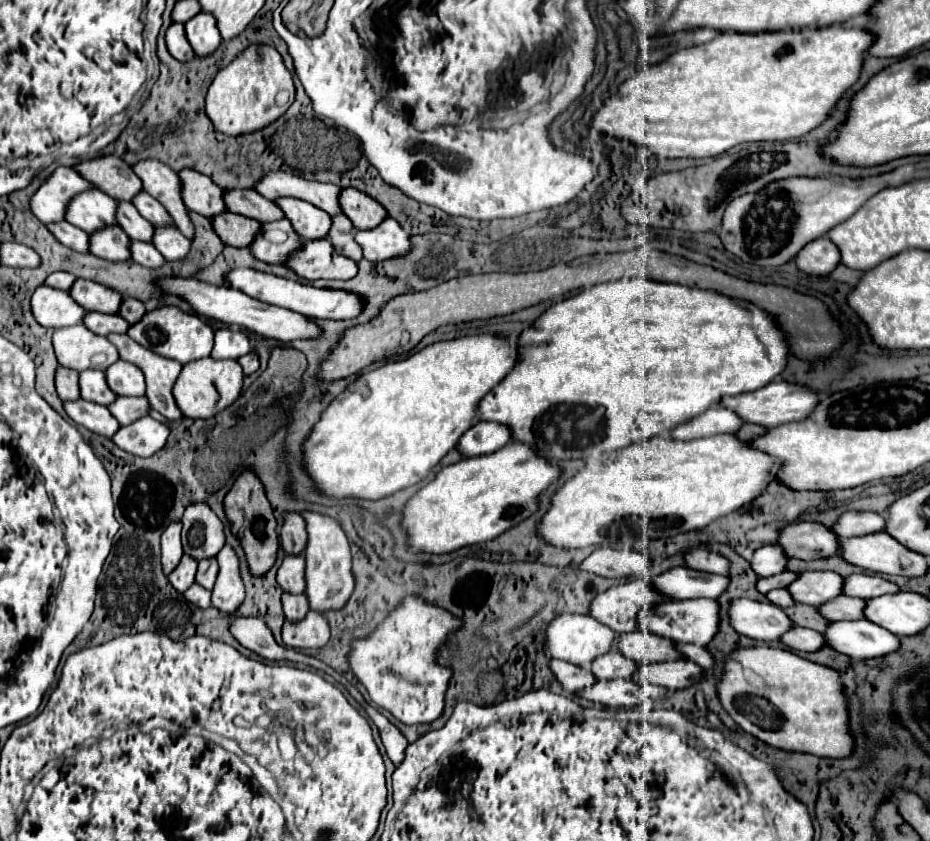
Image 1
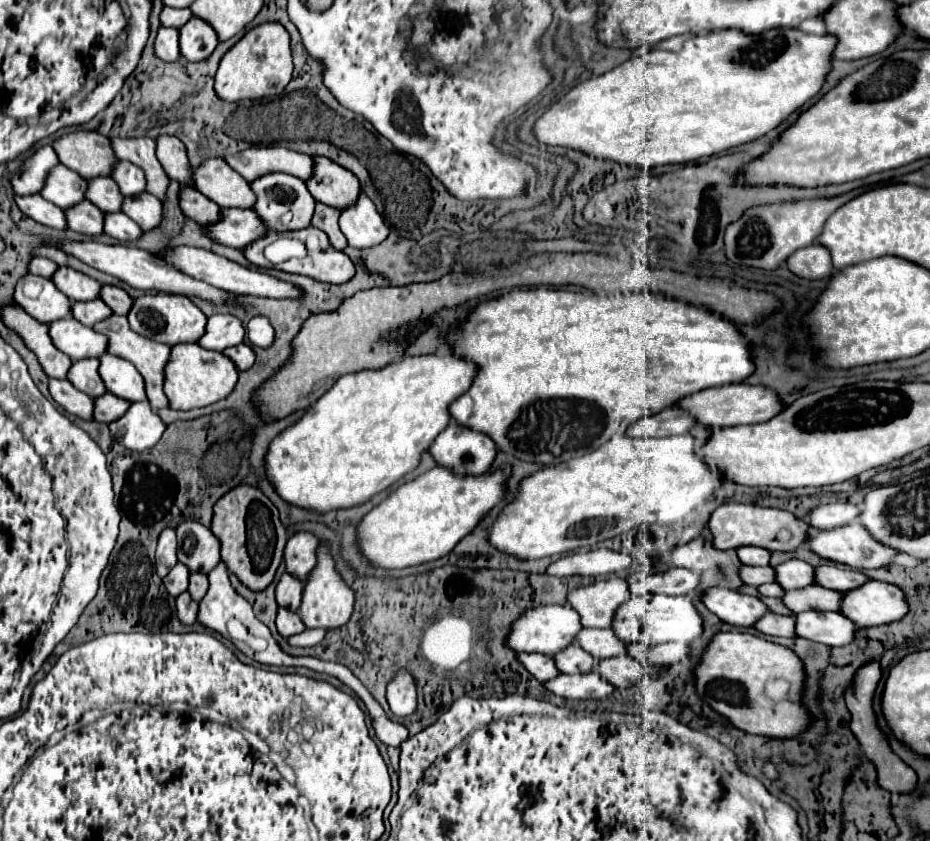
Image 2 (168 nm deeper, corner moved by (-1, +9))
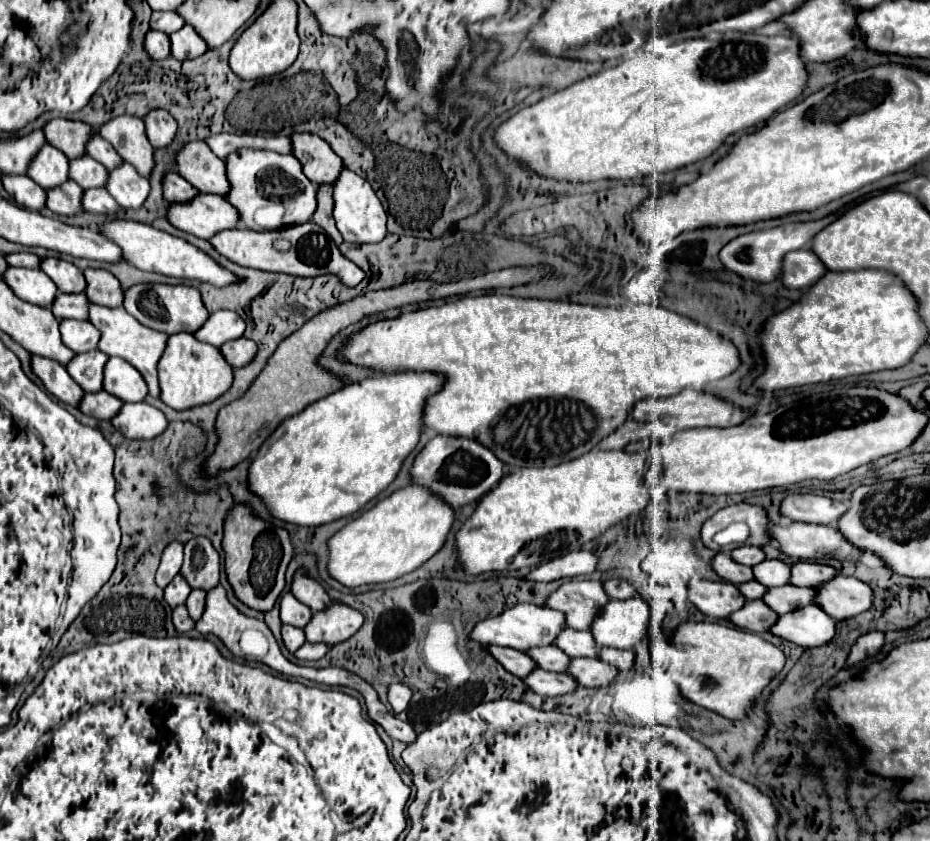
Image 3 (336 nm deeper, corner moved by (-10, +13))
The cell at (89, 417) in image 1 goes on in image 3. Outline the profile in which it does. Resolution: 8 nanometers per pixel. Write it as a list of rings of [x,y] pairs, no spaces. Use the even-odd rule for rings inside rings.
[[[33,355],[33,371],[37,377],[41,377],[49,393],[53,393],[63,403],[79,407],[83,399],[83,389],[71,379],[71,375],[67,373],[65,367],[61,367],[61,363]]]

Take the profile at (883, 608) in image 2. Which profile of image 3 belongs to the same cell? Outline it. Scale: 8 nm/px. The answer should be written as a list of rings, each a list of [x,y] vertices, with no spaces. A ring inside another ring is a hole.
[[[845,575],[827,581],[817,587],[817,591],[817,605],[837,621],[865,613],[865,609],[873,605],[873,591],[869,585]]]

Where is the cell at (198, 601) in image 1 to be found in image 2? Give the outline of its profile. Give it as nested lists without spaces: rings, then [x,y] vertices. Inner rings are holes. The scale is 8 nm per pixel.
[[[182,593],[176,599],[176,615],[178,615],[178,621],[182,625],[192,625],[196,621],[196,613],[198,613],[198,603],[192,601],[188,597],[188,593]]]

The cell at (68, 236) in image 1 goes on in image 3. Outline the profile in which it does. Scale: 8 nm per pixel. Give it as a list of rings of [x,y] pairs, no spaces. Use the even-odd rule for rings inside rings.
[[[3,175],[3,185],[19,205],[33,211],[45,209],[45,189],[27,175]]]

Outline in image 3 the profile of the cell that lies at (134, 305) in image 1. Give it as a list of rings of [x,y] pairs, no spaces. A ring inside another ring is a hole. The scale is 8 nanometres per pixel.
[[[87,269],[83,273],[87,279],[85,293],[93,303],[105,307],[123,307],[125,291],[117,277],[113,277],[105,269]]]

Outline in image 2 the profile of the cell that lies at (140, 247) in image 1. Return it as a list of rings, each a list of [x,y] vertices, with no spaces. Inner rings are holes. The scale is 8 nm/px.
[[[104,213],[104,233],[118,241],[134,241],[142,235],[140,227],[124,213]]]

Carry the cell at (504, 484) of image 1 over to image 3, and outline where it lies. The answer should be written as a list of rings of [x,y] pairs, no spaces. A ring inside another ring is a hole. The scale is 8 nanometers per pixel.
[[[411,483],[381,499],[329,539],[329,573],[347,587],[393,581],[419,569],[445,545],[457,509],[423,485]]]

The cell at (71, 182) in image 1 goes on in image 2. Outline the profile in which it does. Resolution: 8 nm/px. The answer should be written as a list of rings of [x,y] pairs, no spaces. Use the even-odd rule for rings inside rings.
[[[42,145],[20,165],[20,171],[12,175],[10,183],[14,193],[40,193],[42,183],[46,181],[46,175],[54,165],[58,165],[54,149],[50,145]]]

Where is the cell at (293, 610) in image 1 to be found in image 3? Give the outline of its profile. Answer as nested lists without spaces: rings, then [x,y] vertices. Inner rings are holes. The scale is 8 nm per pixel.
[[[283,625],[281,631],[283,631],[283,643],[291,653],[295,653],[305,643],[305,631],[303,629],[297,629],[293,625]]]

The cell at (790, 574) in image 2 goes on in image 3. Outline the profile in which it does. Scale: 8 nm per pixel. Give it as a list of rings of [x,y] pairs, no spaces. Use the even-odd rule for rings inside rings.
[[[767,559],[753,567],[755,571],[755,581],[763,583],[765,587],[779,587],[789,583],[789,569],[791,563],[785,563],[781,559]]]

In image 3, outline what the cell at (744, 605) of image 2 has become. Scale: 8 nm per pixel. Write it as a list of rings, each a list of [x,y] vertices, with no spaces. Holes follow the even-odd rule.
[[[691,581],[689,599],[701,613],[713,619],[727,619],[747,603],[737,585],[727,581]]]

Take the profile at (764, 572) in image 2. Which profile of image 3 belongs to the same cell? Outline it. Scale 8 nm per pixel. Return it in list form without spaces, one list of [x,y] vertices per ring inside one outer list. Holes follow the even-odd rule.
[[[717,553],[717,557],[713,559],[711,565],[713,565],[713,569],[715,569],[725,581],[729,581],[729,583],[733,583],[733,585],[741,585],[741,583],[745,583],[745,581],[753,581],[753,579],[755,579],[755,577],[753,577],[753,569],[751,569],[751,567],[745,567],[745,565],[737,563],[737,561],[733,561],[729,553]]]

